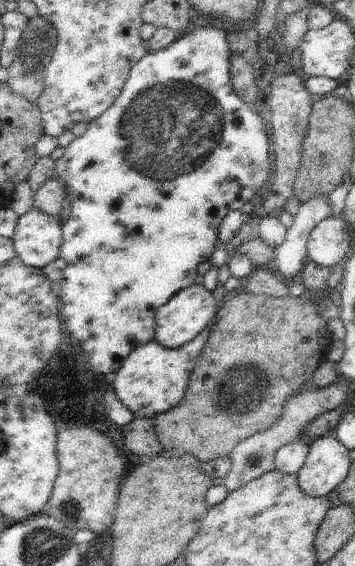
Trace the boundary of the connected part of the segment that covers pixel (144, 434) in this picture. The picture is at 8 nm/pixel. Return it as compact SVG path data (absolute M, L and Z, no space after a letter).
M132 419L123 426L124 442L136 456L155 457L161 454L162 445L155 433L155 419Z

